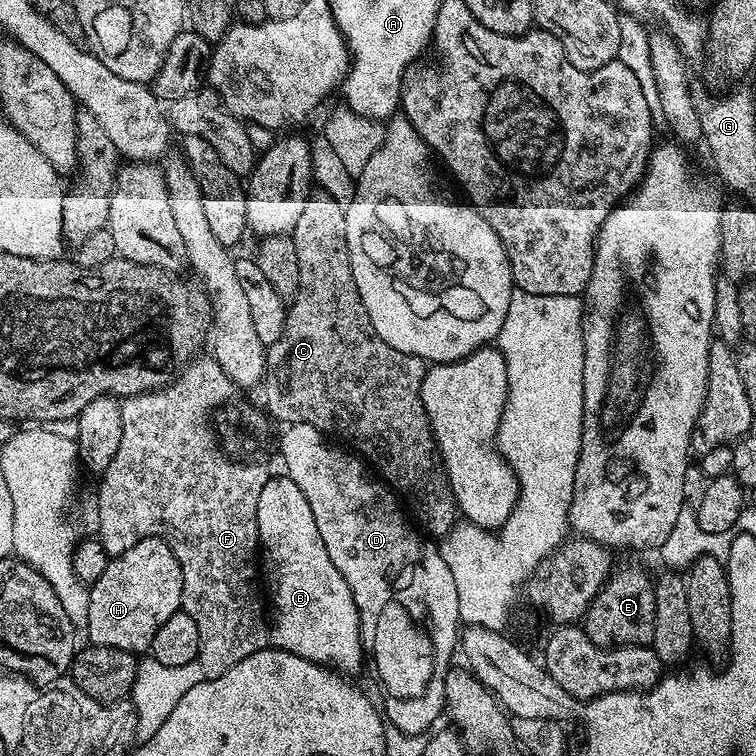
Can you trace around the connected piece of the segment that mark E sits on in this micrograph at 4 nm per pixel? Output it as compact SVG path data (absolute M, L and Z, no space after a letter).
M640 568L613 571L592 600L582 620L584 632L600 648L621 648L631 644L651 645L655 632L655 594L653 581Z

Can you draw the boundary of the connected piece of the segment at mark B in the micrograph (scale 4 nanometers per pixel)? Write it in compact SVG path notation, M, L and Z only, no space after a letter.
M287 474L279 475L268 479L266 486L262 486L262 498L258 498L258 534L263 563L264 560L268 563L266 592L272 595L268 630L271 647L298 654L298 658L325 665L341 674L352 674L348 672L358 671L360 663L366 660L354 594L350 594L346 578L338 574L338 566L334 566L330 554L326 554L326 542L322 542L322 534L318 534L318 522L314 522L314 513L310 510L310 502L306 502L306 494L298 490Z

